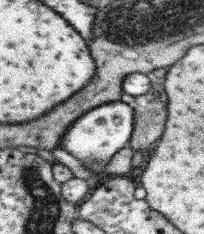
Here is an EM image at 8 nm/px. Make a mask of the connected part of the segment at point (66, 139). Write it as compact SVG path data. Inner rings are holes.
M121 100L109 101L89 109L81 117L77 117L69 129L63 133L57 148L63 148L79 161L97 160L97 162L109 161L110 157L125 147L131 137L133 129L133 108L131 104L125 104Z

